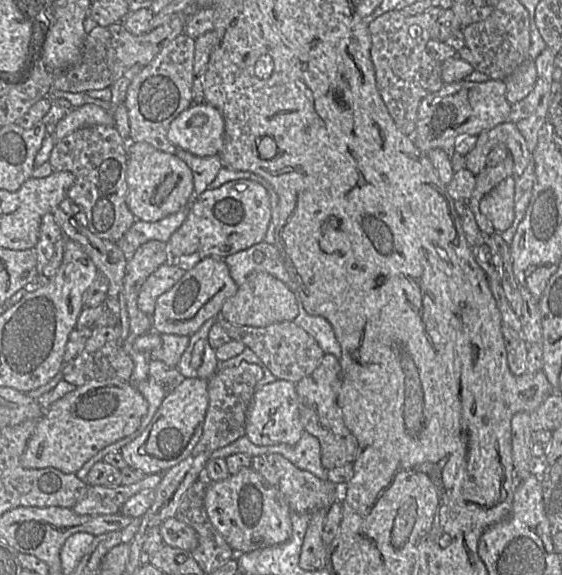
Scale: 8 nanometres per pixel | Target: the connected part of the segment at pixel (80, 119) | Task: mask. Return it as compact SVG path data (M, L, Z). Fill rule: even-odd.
M85 104L75 108L62 118L55 129L53 138L59 141L70 133L94 125L114 126L114 116L100 106Z

